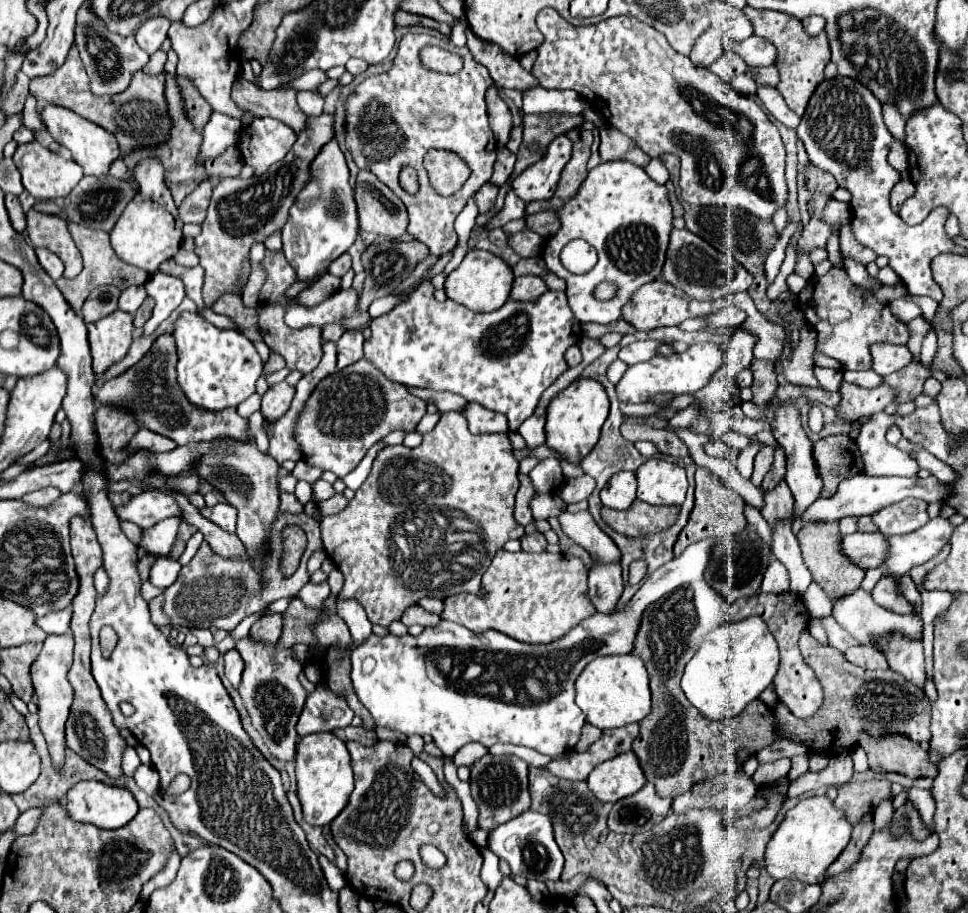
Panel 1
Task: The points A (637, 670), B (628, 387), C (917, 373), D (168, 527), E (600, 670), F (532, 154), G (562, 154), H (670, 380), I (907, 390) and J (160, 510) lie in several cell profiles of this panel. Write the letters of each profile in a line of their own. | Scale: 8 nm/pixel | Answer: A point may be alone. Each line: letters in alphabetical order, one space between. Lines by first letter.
A E
B H
C I
D
F
G
J

